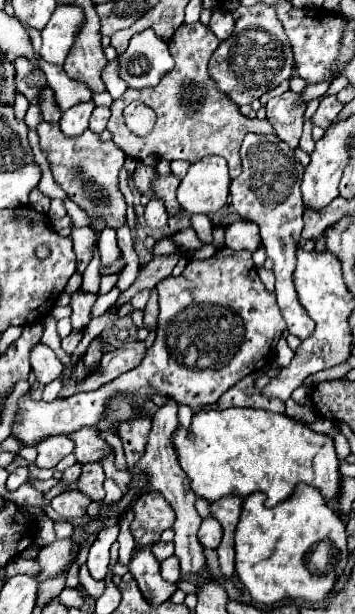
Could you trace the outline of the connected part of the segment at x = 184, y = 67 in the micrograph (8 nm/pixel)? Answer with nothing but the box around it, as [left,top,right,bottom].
[107,24,273,178]

